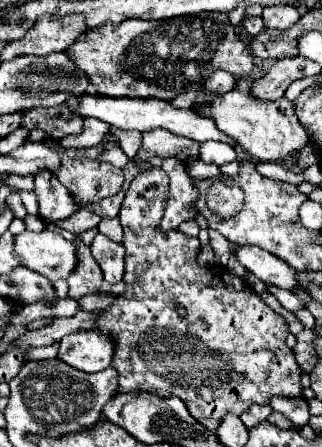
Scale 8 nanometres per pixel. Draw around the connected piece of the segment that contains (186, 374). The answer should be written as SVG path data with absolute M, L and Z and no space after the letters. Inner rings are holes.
M150 169L136 175L128 187L120 209L120 223L124 227L122 245L126 249L126 291L104 309L104 319L100 319L94 329L104 335L112 335L112 341L116 341L112 367L118 371L120 393L146 391L160 397L176 395L184 401L194 419L198 419L208 431L216 431L226 413L240 415L250 405L268 405L274 395L302 395L300 367L292 351L286 347L290 331L282 315L272 311L242 279L232 277L222 267L198 265L198 239L180 231L156 231L164 213L168 191L168 175L162 169ZM178 305L186 309L184 317L176 313Z

